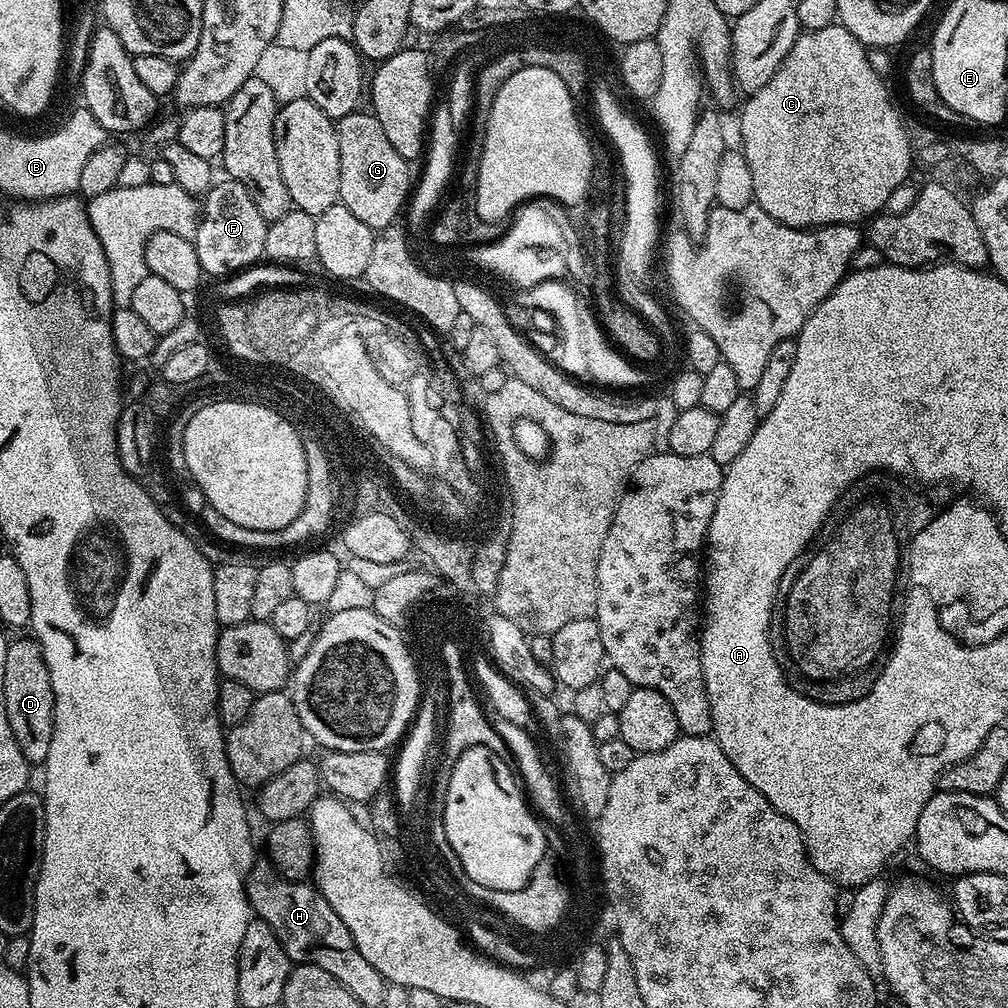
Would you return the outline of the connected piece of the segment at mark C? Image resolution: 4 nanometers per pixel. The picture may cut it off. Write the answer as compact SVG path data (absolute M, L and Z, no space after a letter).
M837 22L826 26L826 30L804 32L796 37L790 54L778 66L774 78L762 86L762 90L751 93L740 112L740 144L746 162L750 165L750 175L754 178L754 203L770 218L782 222L791 228L821 228L827 224L854 224L863 225L871 221L872 217L883 213L889 207L888 199L900 188L900 183L908 176L908 171L914 168L912 147L908 141L906 122L900 117L892 96L888 93L885 77L874 74L874 66L870 66L868 48L850 34L843 24Z

